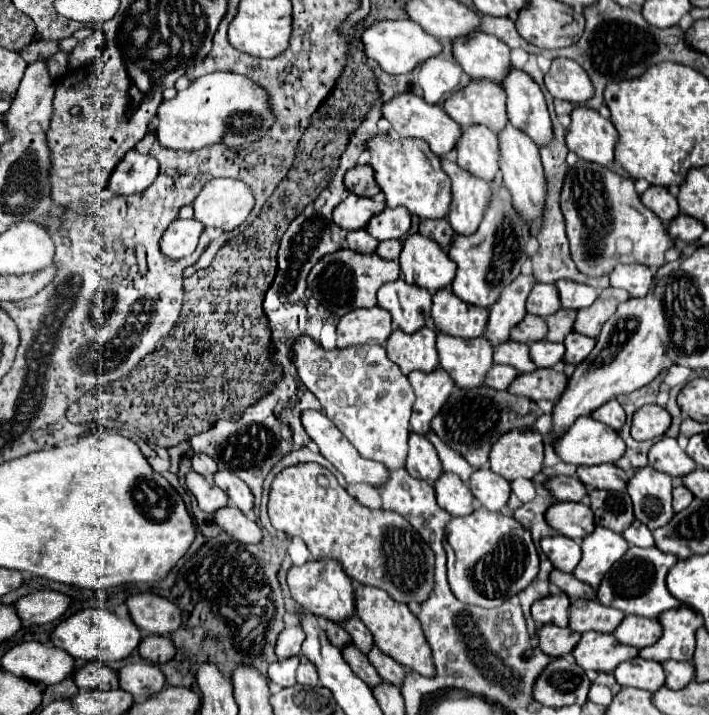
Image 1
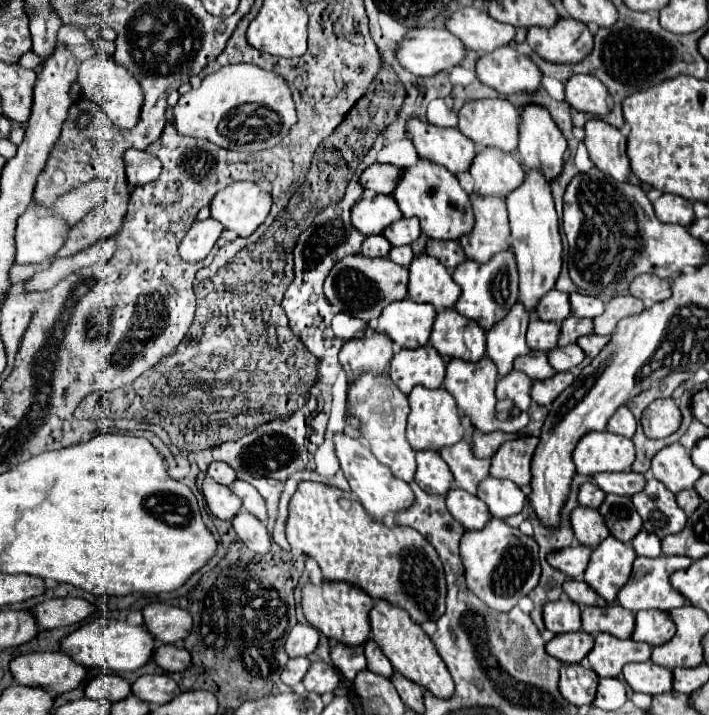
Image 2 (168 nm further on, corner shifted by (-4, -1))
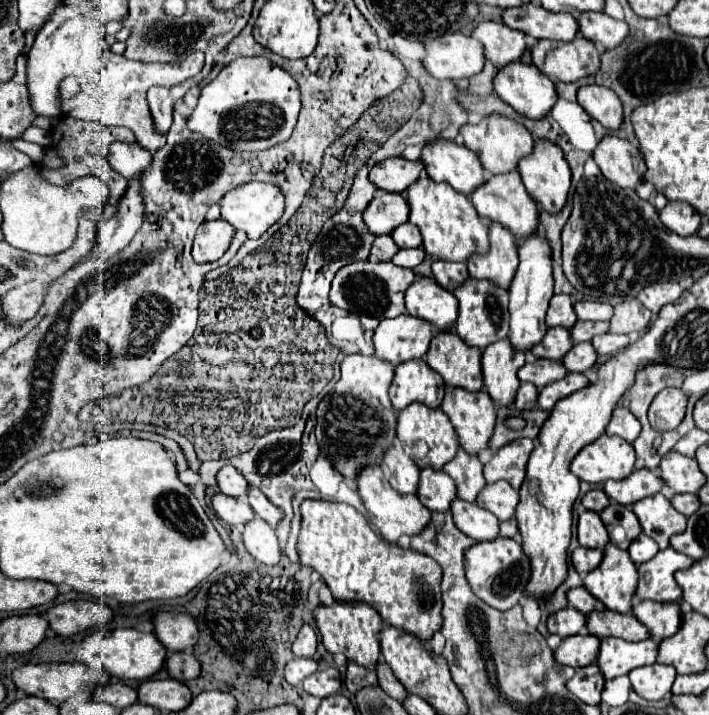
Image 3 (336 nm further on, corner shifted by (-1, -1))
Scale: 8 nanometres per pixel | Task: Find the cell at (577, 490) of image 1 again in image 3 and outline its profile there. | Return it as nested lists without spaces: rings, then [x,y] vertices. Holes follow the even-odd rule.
[[[591,489],[589,493],[585,493],[585,497],[583,497],[581,503],[583,503],[585,509],[599,513],[599,511],[603,511],[609,505],[609,497],[605,495],[603,489]]]

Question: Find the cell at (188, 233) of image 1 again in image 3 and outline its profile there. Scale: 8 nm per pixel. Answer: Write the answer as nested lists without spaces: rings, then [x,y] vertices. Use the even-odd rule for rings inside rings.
[[[223,219],[201,223],[193,241],[193,251],[191,251],[193,259],[197,263],[217,261],[227,251],[231,237],[233,237],[233,227]]]

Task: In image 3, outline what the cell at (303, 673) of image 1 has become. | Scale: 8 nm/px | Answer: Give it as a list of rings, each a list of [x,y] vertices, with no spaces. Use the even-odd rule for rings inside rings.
[[[335,667],[317,669],[303,681],[303,689],[315,697],[329,697],[341,689],[341,673]]]

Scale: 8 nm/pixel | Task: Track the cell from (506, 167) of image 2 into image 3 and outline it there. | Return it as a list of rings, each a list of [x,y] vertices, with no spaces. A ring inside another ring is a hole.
[[[509,171],[505,175],[491,175],[485,181],[485,187],[477,187],[477,191],[473,191],[471,201],[481,217],[485,217],[489,221],[499,221],[513,235],[519,235],[519,237],[529,235],[539,225],[539,213],[535,209],[535,201],[529,197],[527,189],[523,187],[521,175],[517,171]]]

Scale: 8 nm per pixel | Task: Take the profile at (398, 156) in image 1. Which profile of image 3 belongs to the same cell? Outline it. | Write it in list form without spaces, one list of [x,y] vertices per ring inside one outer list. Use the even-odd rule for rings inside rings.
[[[421,175],[417,183],[403,191],[409,203],[409,221],[419,227],[423,237],[423,249],[435,257],[445,261],[467,261],[473,253],[485,253],[489,249],[487,241],[487,221],[483,221],[471,199],[453,191],[449,183],[433,183],[429,177]]]

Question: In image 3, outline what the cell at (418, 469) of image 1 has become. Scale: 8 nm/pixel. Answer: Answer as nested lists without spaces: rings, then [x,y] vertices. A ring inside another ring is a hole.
[[[423,467],[417,497],[431,511],[447,511],[449,503],[457,497],[457,489],[453,479],[449,479],[445,471],[433,471],[431,467]]]

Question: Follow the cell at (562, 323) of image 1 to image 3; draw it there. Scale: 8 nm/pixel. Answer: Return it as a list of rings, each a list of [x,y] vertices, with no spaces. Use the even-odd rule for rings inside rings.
[[[577,321],[569,331],[573,335],[573,343],[581,343],[581,341],[591,341],[595,335],[607,333],[607,329],[609,321]]]

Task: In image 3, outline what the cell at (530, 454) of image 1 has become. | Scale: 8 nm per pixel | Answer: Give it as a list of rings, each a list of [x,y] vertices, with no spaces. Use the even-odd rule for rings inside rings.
[[[515,439],[513,443],[501,447],[493,459],[485,465],[487,483],[505,479],[513,489],[519,489],[525,477],[525,465],[533,451],[533,439]]]

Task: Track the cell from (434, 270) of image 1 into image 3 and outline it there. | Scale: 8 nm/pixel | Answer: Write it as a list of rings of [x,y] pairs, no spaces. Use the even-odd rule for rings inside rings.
[[[417,277],[405,291],[407,313],[427,319],[437,331],[447,331],[457,319],[457,299],[431,277]]]

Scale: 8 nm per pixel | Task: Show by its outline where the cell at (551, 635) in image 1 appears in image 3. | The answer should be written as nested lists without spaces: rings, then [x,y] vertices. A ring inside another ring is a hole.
[[[583,633],[565,637],[553,655],[557,663],[579,669],[591,665],[597,659],[597,651],[599,651],[599,639],[595,639],[595,635]]]

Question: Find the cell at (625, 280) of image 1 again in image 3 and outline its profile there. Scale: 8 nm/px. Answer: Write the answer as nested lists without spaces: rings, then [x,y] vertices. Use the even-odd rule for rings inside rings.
[[[665,281],[665,283],[651,283],[647,287],[643,287],[637,295],[637,299],[653,313],[657,315],[659,309],[665,305],[665,303],[671,303],[671,301],[677,301],[683,293],[683,287],[679,287],[679,283],[675,281]]]

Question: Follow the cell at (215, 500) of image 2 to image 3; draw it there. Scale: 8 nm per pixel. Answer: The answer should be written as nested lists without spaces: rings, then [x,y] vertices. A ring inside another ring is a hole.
[[[215,493],[211,497],[211,505],[213,505],[217,517],[231,527],[241,527],[255,517],[253,509],[249,507],[249,503],[245,499],[233,499],[229,495]]]

